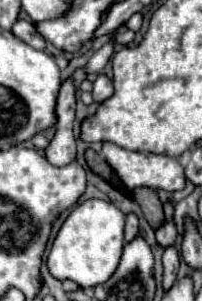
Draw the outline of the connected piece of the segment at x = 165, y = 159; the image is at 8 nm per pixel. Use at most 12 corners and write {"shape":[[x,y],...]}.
{"shape":[[104,143],[102,155],[128,189],[178,191],[174,157]]}

